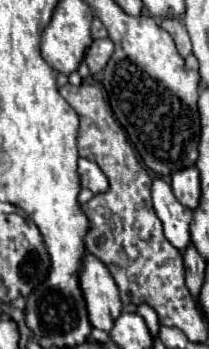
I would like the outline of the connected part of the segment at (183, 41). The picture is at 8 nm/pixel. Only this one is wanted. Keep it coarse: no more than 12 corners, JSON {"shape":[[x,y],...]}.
{"shape":[[163,19],[181,57],[191,55],[191,39],[181,19]]}

